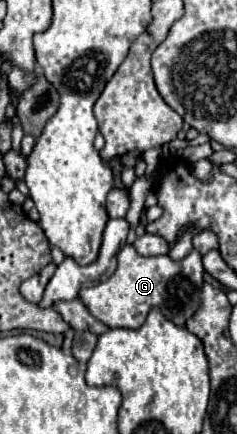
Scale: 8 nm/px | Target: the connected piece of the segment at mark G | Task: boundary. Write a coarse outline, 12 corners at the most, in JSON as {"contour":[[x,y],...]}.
{"contour":[[125,245],[79,297],[111,329],[151,309],[185,327],[201,307],[201,253],[175,261]]}

